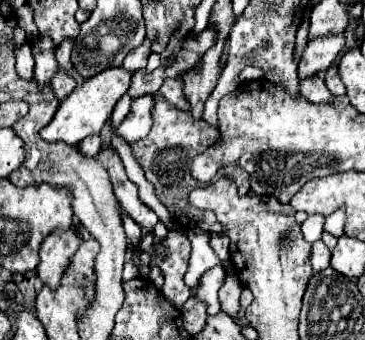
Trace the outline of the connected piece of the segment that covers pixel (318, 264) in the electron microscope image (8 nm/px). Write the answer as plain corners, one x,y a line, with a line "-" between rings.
322,240
314,242
312,244
312,268
314,272
320,272
324,268
328,268
328,262
330,262
330,250
326,248
326,244

